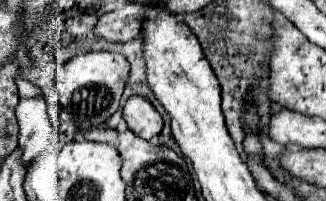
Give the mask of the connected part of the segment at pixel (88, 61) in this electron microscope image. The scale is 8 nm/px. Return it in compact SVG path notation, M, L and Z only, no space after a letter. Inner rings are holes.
M83 52L73 56L63 66L59 66L55 70L53 82L59 94L59 104L65 106L63 110L67 110L79 126L99 128L117 112L127 78L129 78L129 62L119 52ZM73 74L77 74L79 78L73 78Z

